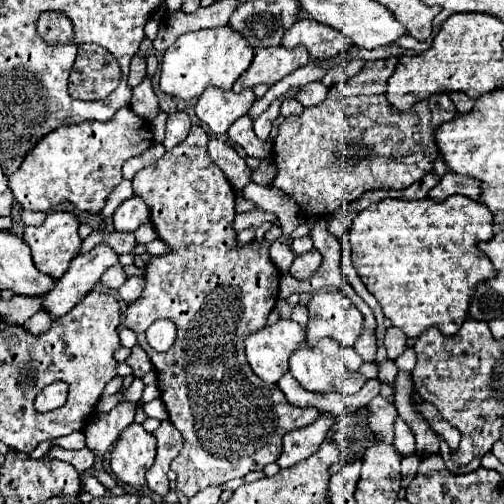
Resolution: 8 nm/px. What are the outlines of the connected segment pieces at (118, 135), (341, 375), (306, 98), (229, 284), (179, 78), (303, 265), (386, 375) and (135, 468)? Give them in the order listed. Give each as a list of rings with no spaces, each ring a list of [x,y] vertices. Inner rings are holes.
[[[129,107],[119,109],[110,121],[84,121],[80,125],[64,125],[46,135],[36,147],[26,155],[20,169],[10,177],[10,189],[16,197],[16,201],[22,205],[22,209],[30,211],[48,211],[60,203],[72,203],[76,209],[86,213],[98,213],[102,211],[106,197],[112,193],[112,187],[116,187],[122,181],[122,165],[130,157],[142,155],[154,141],[152,131],[146,119],[138,117]]]
[[[324,339],[320,347],[310,347],[304,343],[296,355],[290,359],[290,373],[292,377],[310,393],[330,393],[330,391],[340,391],[344,395],[354,395],[358,393],[364,383],[356,383],[360,379],[358,371],[348,371],[342,361],[340,361],[340,345],[332,343],[332,339]]]
[[[310,83],[306,87],[302,87],[298,93],[296,93],[296,99],[304,105],[304,107],[312,107],[312,105],[318,105],[326,99],[328,95],[328,87],[322,85],[322,83]]]
[[[192,125],[188,137],[178,143],[176,147],[168,149],[164,153],[164,157],[160,157],[154,165],[150,167],[144,167],[142,171],[136,173],[136,177],[132,179],[132,185],[134,185],[134,193],[150,207],[152,211],[152,223],[158,231],[158,237],[172,247],[172,253],[168,255],[162,255],[162,257],[152,257],[152,261],[146,265],[146,289],[144,289],[144,295],[142,299],[138,299],[136,303],[130,303],[128,305],[128,311],[126,311],[126,319],[124,319],[124,325],[128,329],[132,329],[136,335],[138,335],[138,345],[148,353],[152,365],[156,367],[156,375],[158,375],[158,387],[160,387],[160,397],[170,413],[170,421],[178,427],[178,431],[182,433],[184,437],[184,449],[180,451],[180,455],[172,461],[172,471],[176,471],[176,485],[178,485],[178,491],[182,491],[186,497],[194,497],[198,491],[202,491],[204,487],[208,485],[222,485],[234,477],[244,477],[246,473],[250,471],[262,471],[268,463],[274,463],[280,453],[282,453],[282,437],[284,433],[292,431],[292,429],[298,429],[298,427],[306,427],[310,423],[314,423],[318,419],[318,411],[308,407],[308,409],[298,409],[298,407],[292,407],[290,403],[286,403],[284,399],[284,393],[278,389],[278,385],[270,385],[270,383],[264,383],[260,377],[254,375],[254,371],[250,369],[248,361],[246,361],[246,355],[244,355],[244,341],[248,335],[260,331],[264,325],[266,325],[266,319],[270,315],[270,311],[276,307],[276,301],[278,301],[278,283],[280,283],[280,271],[276,269],[276,265],[270,261],[270,255],[268,255],[268,247],[270,247],[270,241],[264,241],[262,245],[252,241],[250,245],[246,247],[238,247],[236,245],[236,233],[232,229],[232,221],[234,221],[234,199],[236,199],[236,191],[232,189],[232,185],[228,183],[226,175],[222,173],[222,169],[210,159],[208,155],[208,135],[202,127],[198,125]],[[160,317],[166,317],[170,321],[176,323],[176,329],[178,329],[178,337],[174,341],[174,345],[166,351],[166,353],[158,353],[154,351],[148,341],[146,341],[146,329]]]
[[[230,25],[184,33],[176,39],[174,45],[164,51],[160,67],[160,89],[178,99],[196,99],[210,85],[220,89],[232,89],[234,81],[250,67],[252,59],[254,49]]]
[[[312,249],[312,251],[304,253],[304,255],[296,255],[296,259],[294,259],[292,267],[290,267],[290,275],[296,277],[298,281],[310,279],[318,271],[320,263],[322,263],[322,255],[316,249]]]
[[[386,359],[386,361],[380,363],[380,367],[378,367],[378,379],[380,379],[382,383],[388,383],[388,385],[392,387],[392,393],[396,393],[396,389],[394,389],[396,373],[398,373],[398,369],[396,369],[396,365],[394,365],[392,359]]]
[[[128,425],[116,447],[112,449],[110,467],[118,481],[136,489],[146,485],[146,471],[152,467],[156,457],[156,437],[144,431],[142,425]]]

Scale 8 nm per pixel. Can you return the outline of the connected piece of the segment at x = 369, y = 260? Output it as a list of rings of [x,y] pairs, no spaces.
[[[452,195],[442,203],[432,203],[432,199],[422,199],[416,203],[388,199],[376,207],[362,211],[348,233],[352,243],[352,261],[358,269],[366,289],[378,299],[384,315],[394,327],[400,327],[410,339],[418,339],[428,327],[438,327],[444,337],[452,337],[460,331],[462,323],[468,319],[468,307],[476,287],[496,277],[494,265],[478,249],[480,241],[492,239],[492,213],[480,201],[464,199],[464,195]]]

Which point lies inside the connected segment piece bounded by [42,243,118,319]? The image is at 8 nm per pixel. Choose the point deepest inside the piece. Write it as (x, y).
(83, 272)

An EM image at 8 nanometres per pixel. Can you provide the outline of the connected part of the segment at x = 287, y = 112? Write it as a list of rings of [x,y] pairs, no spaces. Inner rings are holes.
[[[284,99],[282,101],[282,105],[280,105],[280,113],[284,115],[284,117],[290,117],[290,115],[300,115],[300,111],[302,111],[304,107],[296,101],[296,99]]]

